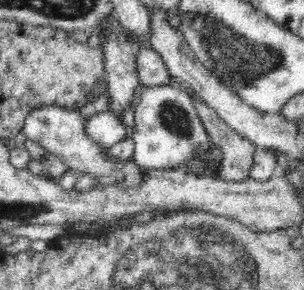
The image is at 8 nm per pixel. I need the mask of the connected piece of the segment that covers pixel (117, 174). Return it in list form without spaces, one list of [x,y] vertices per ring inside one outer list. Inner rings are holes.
[[[42,105],[27,114],[23,131],[26,139],[38,142],[46,152],[58,156],[68,169],[78,171],[81,175],[94,175],[98,187],[120,183],[122,187],[130,188],[140,184],[147,169],[137,164],[126,163],[126,160],[109,160],[109,156],[105,154],[106,148],[99,146],[85,134],[85,120],[80,110],[67,109],[58,105]]]

